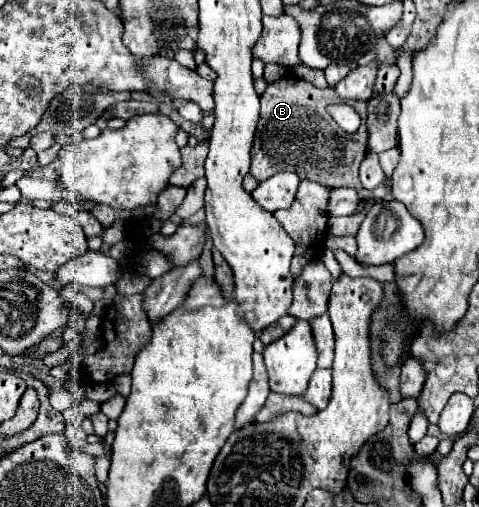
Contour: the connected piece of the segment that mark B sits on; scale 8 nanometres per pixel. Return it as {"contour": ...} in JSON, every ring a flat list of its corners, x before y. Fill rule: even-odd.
{"contour":[[284,76,282,80,270,84,260,98,260,124,258,124,258,144,252,146,252,168,250,174,256,180,268,180,278,172,300,172,300,180,316,180,328,188,350,186,360,190,358,168,362,162,362,150,366,158,366,142,368,142,368,102,364,100,344,100,336,96,334,88,320,90,314,84,300,80,296,76],[348,102,362,116,362,124,358,132,344,132,326,112,328,104]]}

